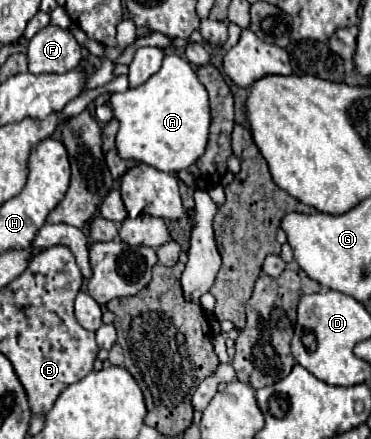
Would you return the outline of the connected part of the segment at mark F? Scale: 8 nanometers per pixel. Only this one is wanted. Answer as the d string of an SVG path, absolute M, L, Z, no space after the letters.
M46 26L28 44L28 70L32 74L66 74L80 64L80 50L70 30Z

